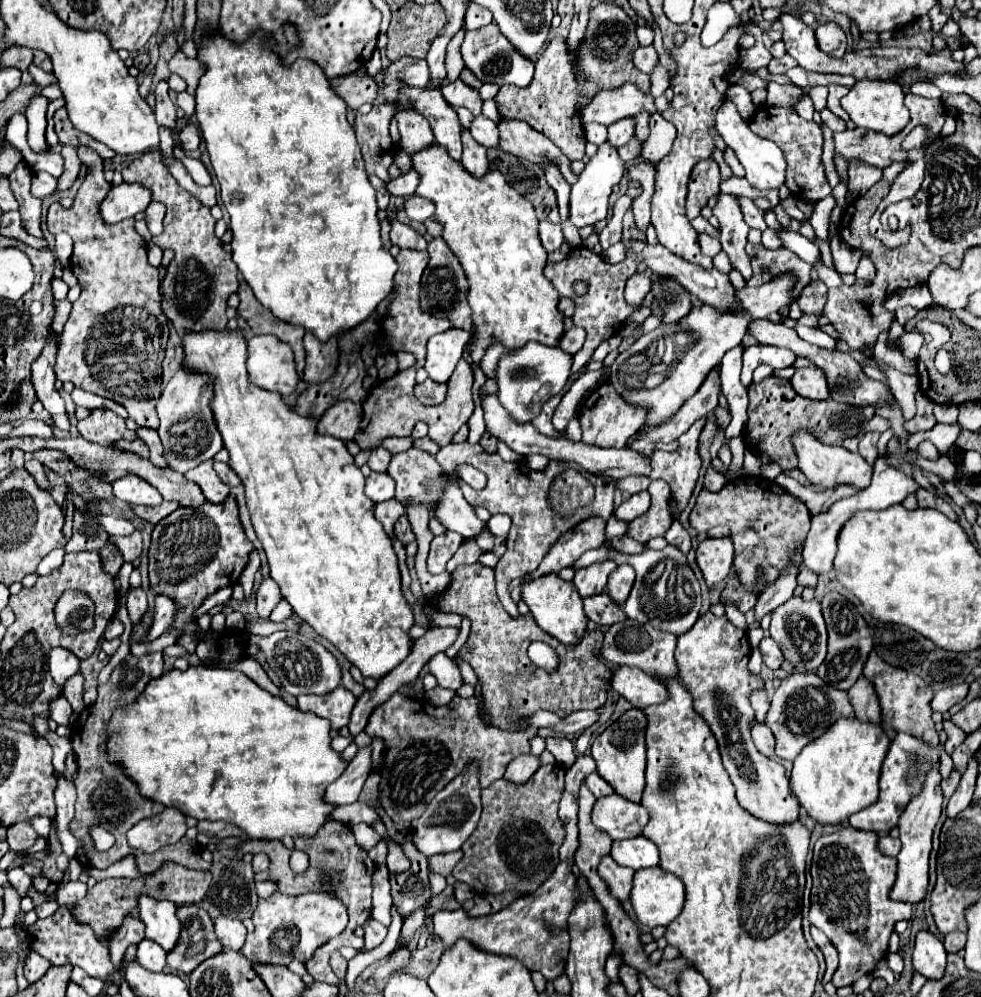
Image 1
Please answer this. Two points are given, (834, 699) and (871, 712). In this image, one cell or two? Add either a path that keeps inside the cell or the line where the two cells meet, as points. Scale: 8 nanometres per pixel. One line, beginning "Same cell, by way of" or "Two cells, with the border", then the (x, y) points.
Two cells, with the border (847, 692), (850, 699), (850, 704), (853, 706), (854, 709), (854, 716)

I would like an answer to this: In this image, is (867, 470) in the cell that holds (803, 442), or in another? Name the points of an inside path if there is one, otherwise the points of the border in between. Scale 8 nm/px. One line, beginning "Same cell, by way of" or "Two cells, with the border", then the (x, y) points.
Same cell, by way of (864, 467)

